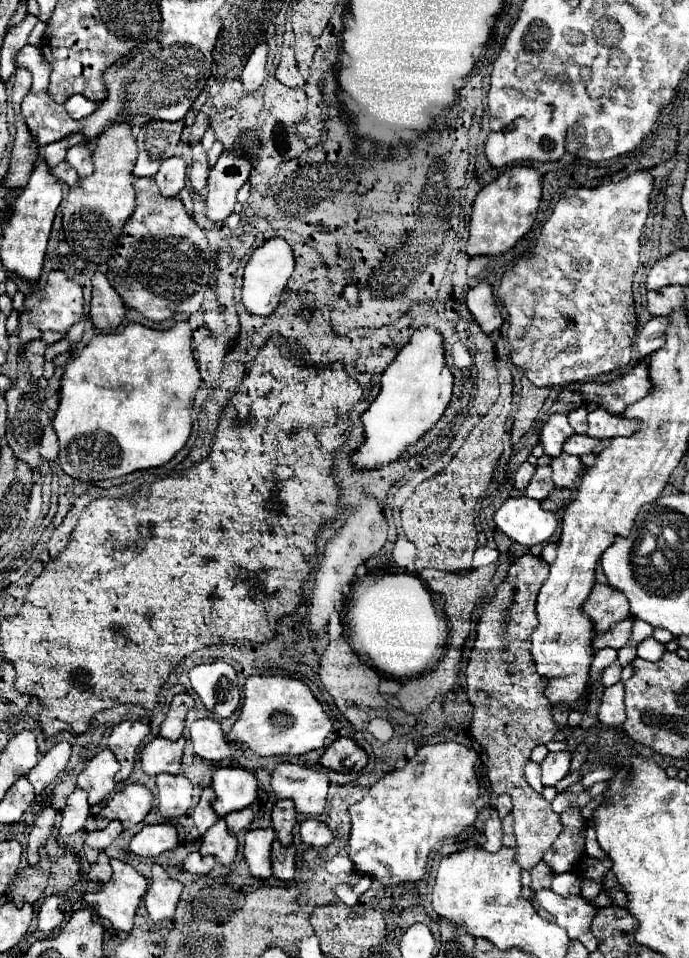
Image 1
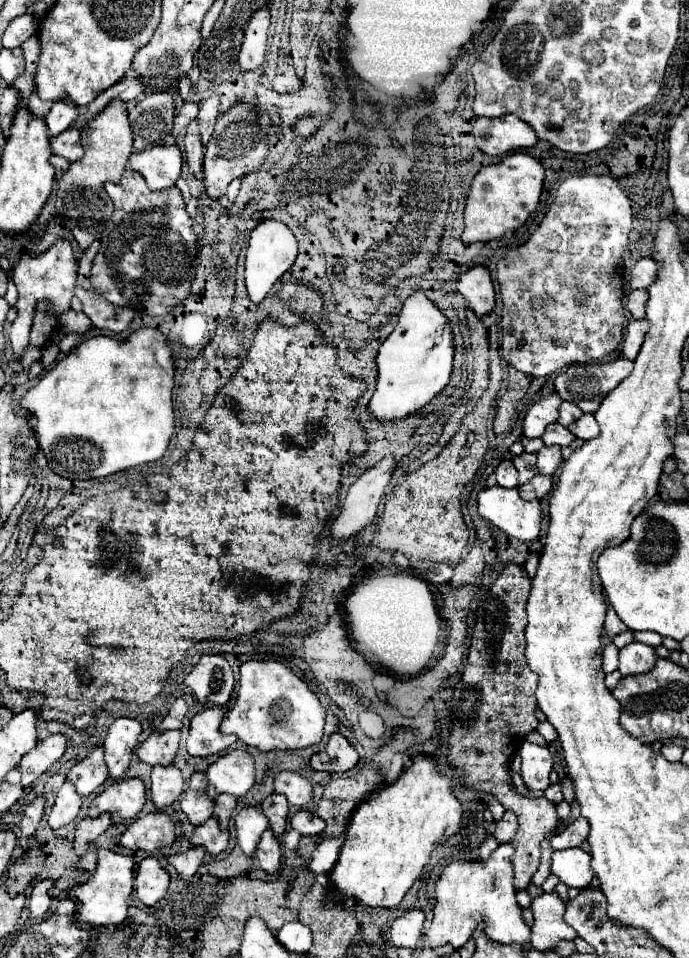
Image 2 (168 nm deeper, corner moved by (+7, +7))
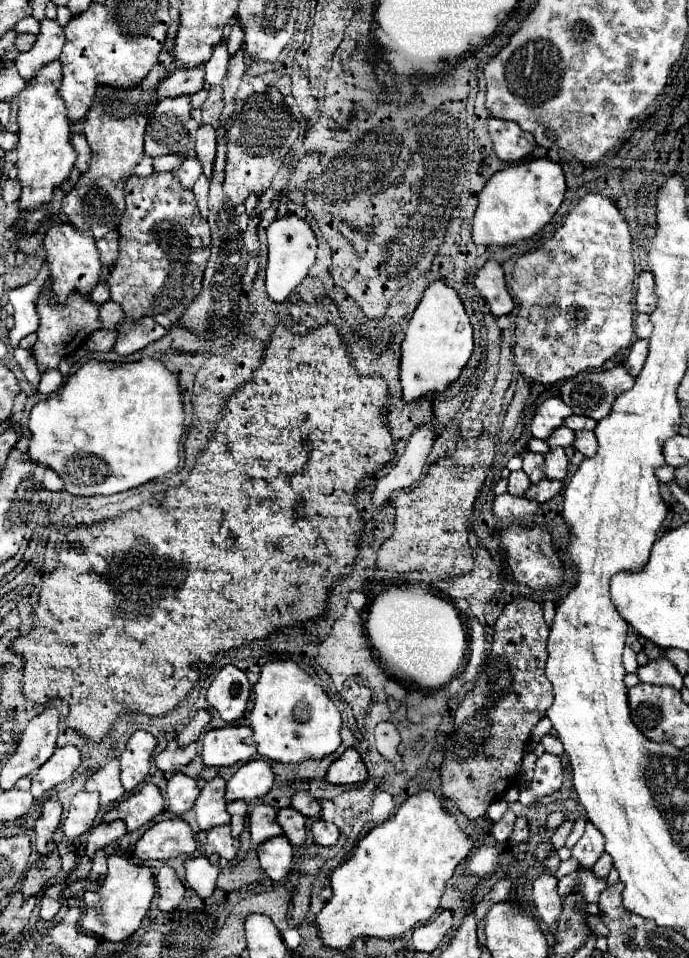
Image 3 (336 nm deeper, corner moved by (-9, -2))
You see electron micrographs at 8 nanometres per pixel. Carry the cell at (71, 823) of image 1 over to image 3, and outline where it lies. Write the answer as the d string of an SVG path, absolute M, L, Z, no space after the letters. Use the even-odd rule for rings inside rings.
M80 791L74 795L68 815L62 821L62 829L64 835L74 839L80 837L82 833L86 833L88 829L92 829L94 819L98 815L100 803L98 803L98 795L96 793L88 793L88 791Z

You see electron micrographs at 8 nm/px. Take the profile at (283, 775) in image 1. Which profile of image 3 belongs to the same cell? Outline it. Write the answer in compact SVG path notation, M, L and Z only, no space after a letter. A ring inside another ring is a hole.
M306 791L294 793L294 797L292 797L292 807L298 809L302 815L312 817L312 819L318 819L318 817L320 817L320 811L322 811L318 799L314 799L312 795L308 795Z

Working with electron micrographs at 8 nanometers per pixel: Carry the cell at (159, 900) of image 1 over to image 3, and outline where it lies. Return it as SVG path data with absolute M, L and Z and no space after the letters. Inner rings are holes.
M160 867L158 875L156 875L156 887L158 887L158 907L160 911L172 911L174 907L180 905L180 901L184 899L184 885L182 881L176 877L172 867Z

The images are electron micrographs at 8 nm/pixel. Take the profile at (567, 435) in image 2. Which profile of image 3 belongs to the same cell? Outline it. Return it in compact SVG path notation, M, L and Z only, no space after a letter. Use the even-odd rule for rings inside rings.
M562 425L562 427L558 427L558 429L556 429L556 431L550 435L548 445L550 445L550 447L572 447L574 439L576 439L574 431Z

